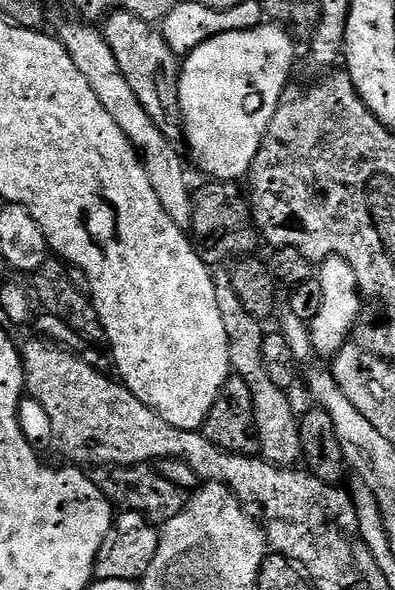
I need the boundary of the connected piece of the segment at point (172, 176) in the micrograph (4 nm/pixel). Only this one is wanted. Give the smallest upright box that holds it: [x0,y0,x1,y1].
[60,22,194,228]

